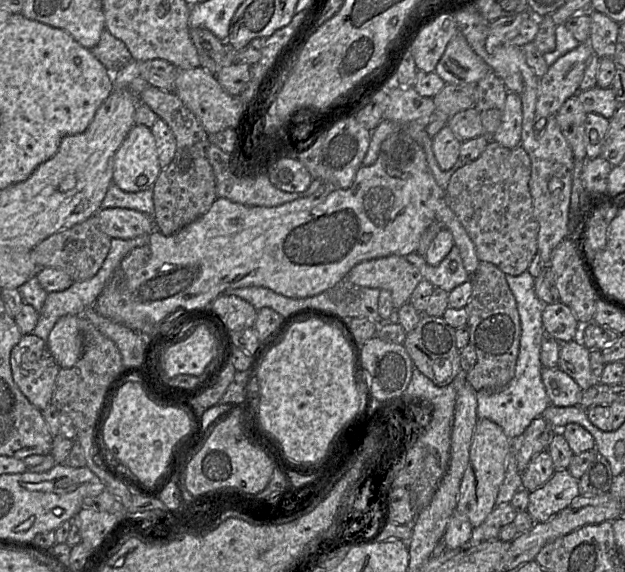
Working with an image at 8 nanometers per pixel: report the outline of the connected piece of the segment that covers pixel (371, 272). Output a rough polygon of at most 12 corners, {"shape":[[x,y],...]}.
{"shape":[[404,256],[356,264],[345,281],[388,290],[394,309],[422,279]]}

